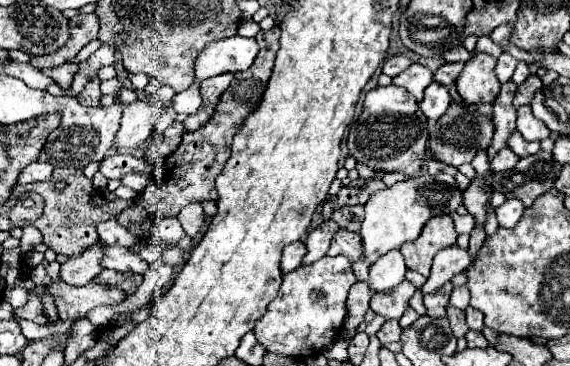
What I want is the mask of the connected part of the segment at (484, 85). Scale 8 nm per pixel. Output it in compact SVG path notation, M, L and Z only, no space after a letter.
M478 53L466 63L456 79L456 89L466 105L492 103L498 97L500 81L494 75L494 65L496 59L486 53Z

